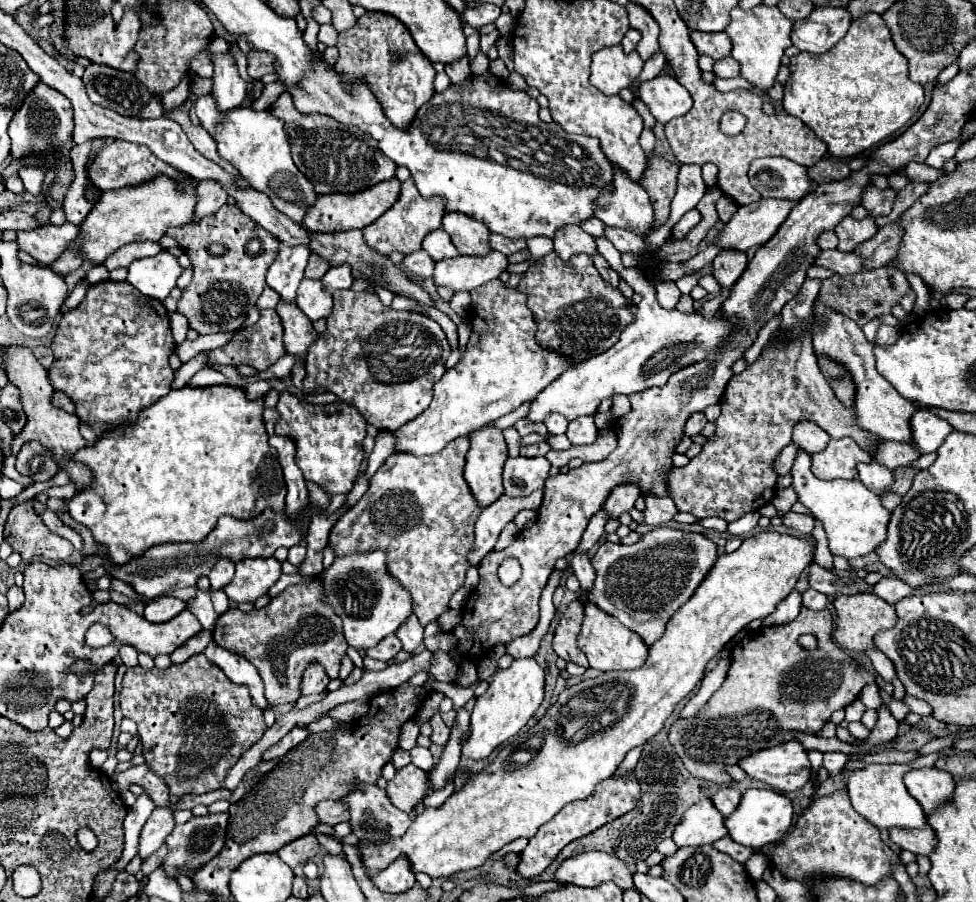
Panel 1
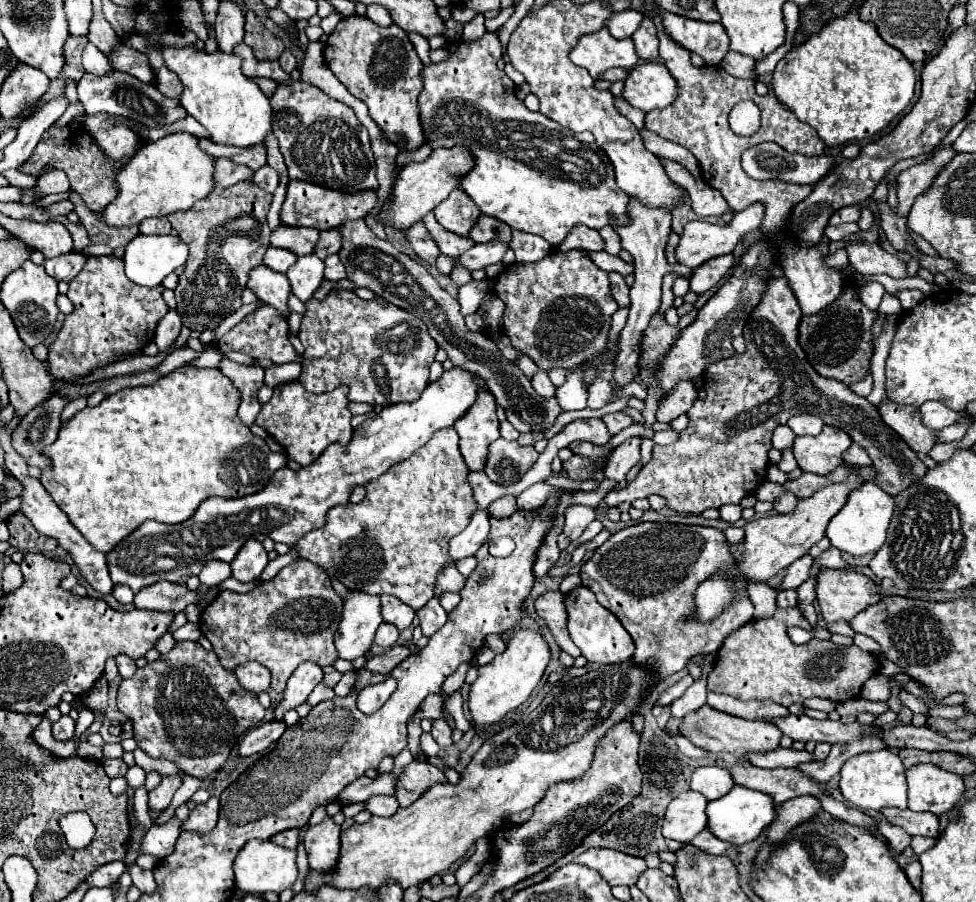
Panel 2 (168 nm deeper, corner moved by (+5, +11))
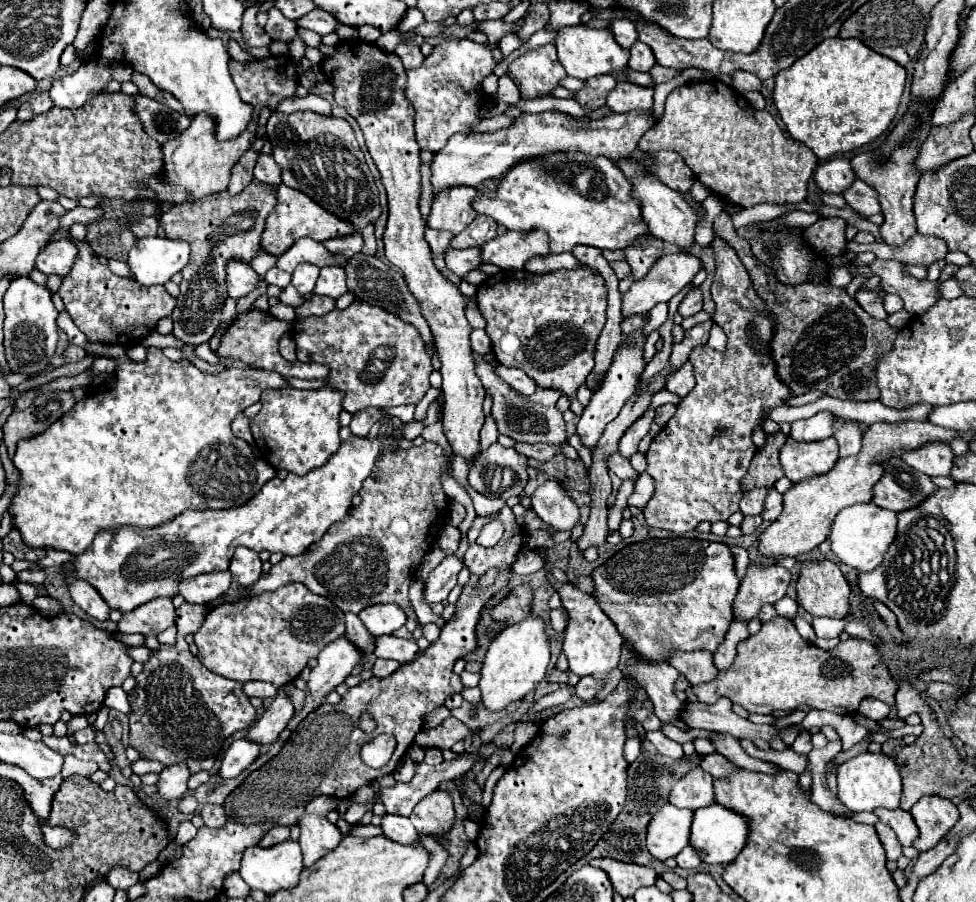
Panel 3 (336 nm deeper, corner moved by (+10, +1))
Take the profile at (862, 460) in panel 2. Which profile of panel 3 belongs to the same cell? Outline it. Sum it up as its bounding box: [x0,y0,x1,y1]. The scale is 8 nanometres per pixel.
[834,420,862,456]

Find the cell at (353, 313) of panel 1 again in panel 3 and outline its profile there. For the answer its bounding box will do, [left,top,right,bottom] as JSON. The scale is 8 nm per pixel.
[292,298,432,414]

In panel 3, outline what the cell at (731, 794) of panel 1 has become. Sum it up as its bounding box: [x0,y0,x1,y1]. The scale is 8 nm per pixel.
[668,768,714,810]

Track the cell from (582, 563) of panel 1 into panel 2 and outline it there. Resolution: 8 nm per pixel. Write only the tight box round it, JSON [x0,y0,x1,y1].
[563,506,595,542]

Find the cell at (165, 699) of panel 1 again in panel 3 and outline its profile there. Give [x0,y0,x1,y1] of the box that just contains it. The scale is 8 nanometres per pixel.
[130,604,256,774]

